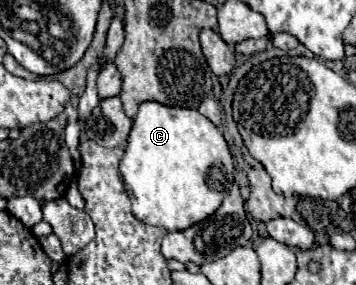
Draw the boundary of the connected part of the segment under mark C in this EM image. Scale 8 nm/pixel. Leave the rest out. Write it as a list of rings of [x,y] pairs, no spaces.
[[[146,101],[140,105],[138,115],[134,117],[128,145],[120,161],[120,175],[132,199],[132,213],[142,223],[162,227],[166,231],[182,231],[194,223],[204,221],[220,207],[222,199],[234,183],[234,161],[222,133],[196,109],[166,107],[156,101]]]

